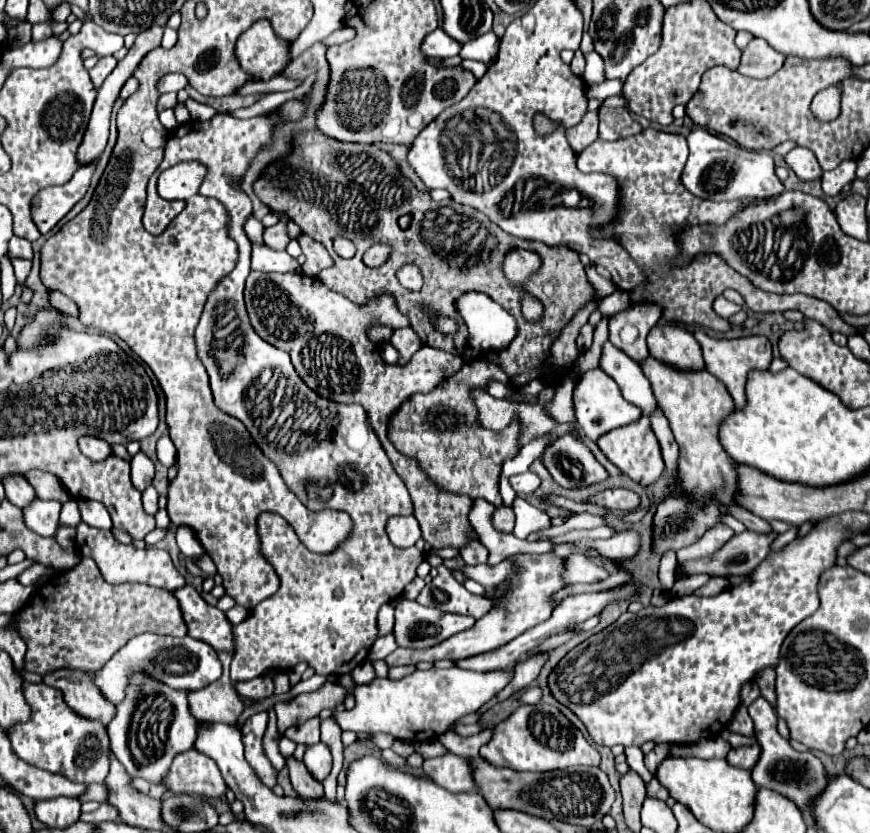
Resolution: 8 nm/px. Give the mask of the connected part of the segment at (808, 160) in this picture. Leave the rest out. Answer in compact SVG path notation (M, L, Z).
M796 147L786 155L788 167L802 179L802 181L812 181L822 177L822 169L814 157L814 153L806 147Z

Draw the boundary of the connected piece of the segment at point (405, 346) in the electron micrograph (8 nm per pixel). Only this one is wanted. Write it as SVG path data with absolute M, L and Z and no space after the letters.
M412 327L396 329L390 345L398 351L398 365L404 366L410 361L410 358L422 347L422 341Z

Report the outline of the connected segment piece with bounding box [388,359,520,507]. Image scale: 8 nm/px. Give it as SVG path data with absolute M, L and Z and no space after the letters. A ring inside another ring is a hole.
M488 359L464 363L464 367L450 381L440 381L430 393L408 397L388 421L388 439L400 453L418 459L422 469L440 489L468 495L472 499L484 497L500 507L502 499L498 493L498 477L502 473L502 463L512 459L520 447L518 425L510 425L508 429L494 433L480 427L476 421L478 411L470 399L470 391L486 389L490 379L512 387L508 375L498 363Z

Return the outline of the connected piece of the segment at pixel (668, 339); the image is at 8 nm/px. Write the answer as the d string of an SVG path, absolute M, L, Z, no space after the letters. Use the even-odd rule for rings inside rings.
M658 323L648 333L650 355L676 369L704 369L702 351L694 335L674 323Z

